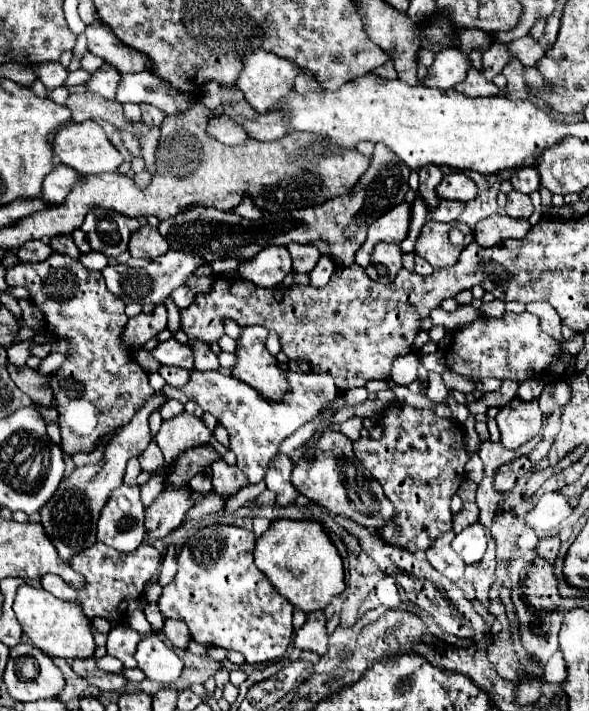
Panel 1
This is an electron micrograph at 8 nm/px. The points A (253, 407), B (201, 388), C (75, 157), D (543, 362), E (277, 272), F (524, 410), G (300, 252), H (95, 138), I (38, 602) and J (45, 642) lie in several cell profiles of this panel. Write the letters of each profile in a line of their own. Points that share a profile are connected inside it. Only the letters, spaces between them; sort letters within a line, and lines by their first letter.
A B
C H
D
E
F
G
I J

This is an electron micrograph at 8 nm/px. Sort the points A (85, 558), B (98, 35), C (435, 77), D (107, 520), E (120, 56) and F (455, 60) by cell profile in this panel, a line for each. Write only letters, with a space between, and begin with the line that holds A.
A
B E
C F
D

